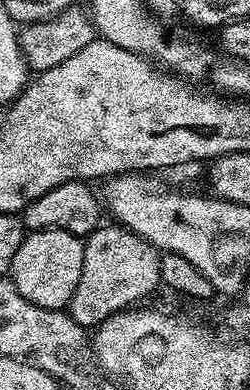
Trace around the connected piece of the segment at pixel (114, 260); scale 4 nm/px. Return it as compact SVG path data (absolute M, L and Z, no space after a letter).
M117 224L106 225L99 225L83 241L84 268L68 307L72 320L87 328L97 328L118 311L137 307L141 298L160 286L160 251L131 230Z

